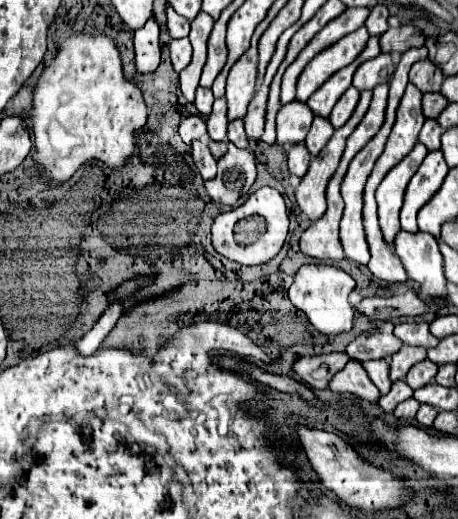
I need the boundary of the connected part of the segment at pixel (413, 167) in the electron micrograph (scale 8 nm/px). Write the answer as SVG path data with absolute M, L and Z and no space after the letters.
M417 143L381 181L377 187L377 203L379 203L379 223L383 229L383 237L389 245L393 245L393 237L399 231L399 209L403 205L403 193L413 177L413 173L419 169L421 161L427 155L427 147L423 143Z

